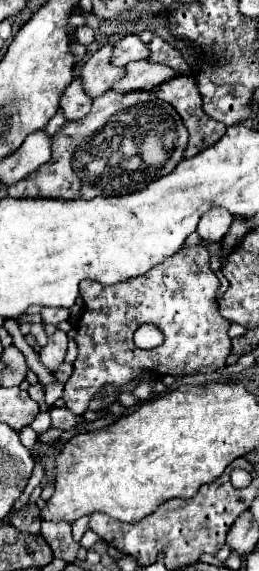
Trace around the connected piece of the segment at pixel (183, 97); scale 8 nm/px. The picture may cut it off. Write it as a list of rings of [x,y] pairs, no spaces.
[[[178,76],[168,82],[162,82],[158,88],[152,90],[160,100],[170,102],[180,118],[184,120],[184,126],[188,128],[190,140],[184,156],[194,156],[206,148],[210,148],[214,142],[218,142],[226,126],[222,122],[212,120],[202,110],[202,98],[198,92],[198,84],[194,76]]]

